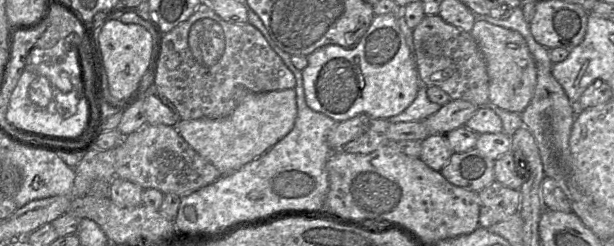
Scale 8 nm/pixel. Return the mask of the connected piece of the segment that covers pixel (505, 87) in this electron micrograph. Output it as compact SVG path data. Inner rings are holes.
M477 18L471 36L486 62L489 77L489 103L492 107L521 114L530 103L536 86L536 63L524 37L517 31Z

